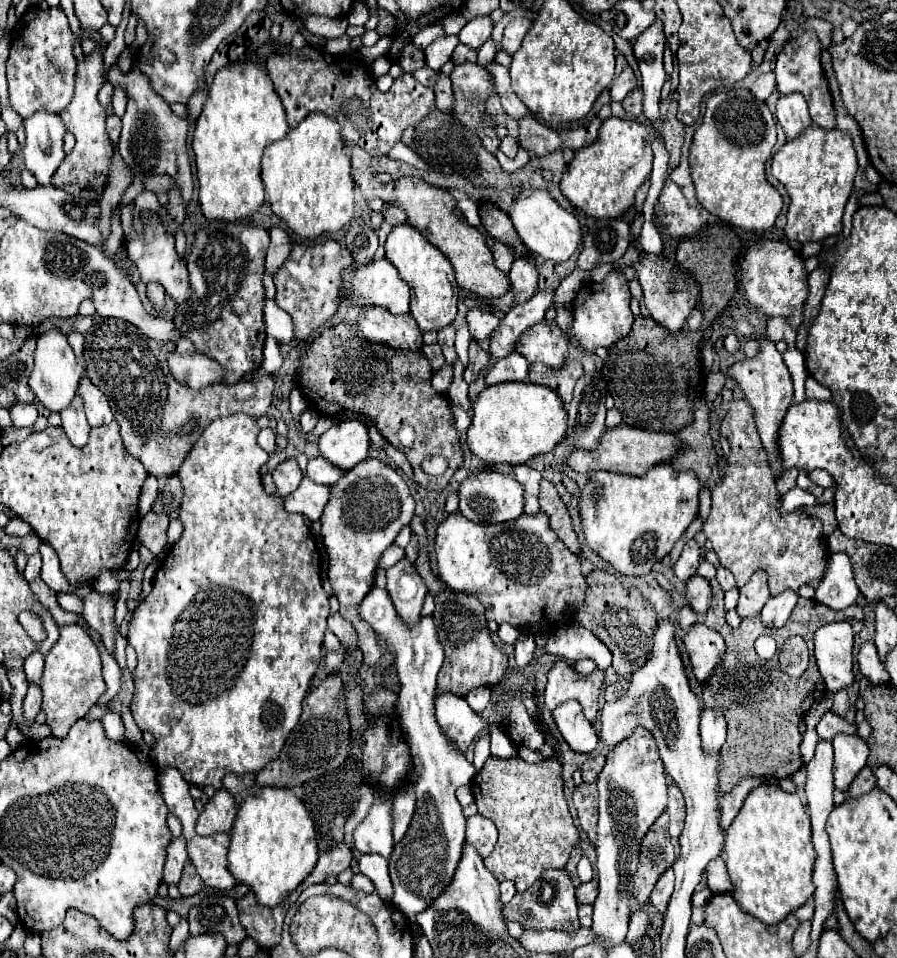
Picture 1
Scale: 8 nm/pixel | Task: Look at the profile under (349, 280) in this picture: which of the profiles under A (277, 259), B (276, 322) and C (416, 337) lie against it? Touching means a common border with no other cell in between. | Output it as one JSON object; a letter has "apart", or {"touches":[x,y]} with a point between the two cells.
{"A":"apart","B":"apart","C":{"touches":[386,309]}}

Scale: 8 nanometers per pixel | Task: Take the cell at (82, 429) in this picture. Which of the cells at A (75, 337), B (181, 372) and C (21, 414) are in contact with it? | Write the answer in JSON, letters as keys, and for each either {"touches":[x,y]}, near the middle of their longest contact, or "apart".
{"A":"apart","B":"apart","C":"apart"}

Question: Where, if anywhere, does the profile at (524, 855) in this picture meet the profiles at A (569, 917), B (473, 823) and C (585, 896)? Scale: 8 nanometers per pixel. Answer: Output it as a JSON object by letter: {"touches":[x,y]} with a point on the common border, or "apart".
{"A":{"touches":[537,878]},"B":{"touches":[496,828]},"C":"apart"}

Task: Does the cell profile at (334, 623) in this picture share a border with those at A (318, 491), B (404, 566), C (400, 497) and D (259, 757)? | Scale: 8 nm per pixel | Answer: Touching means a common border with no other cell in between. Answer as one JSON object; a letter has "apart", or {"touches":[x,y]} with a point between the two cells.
{"A":"apart","B":"apart","C":{"touches":[352,626]},"D":{"touches":[326,621]}}

